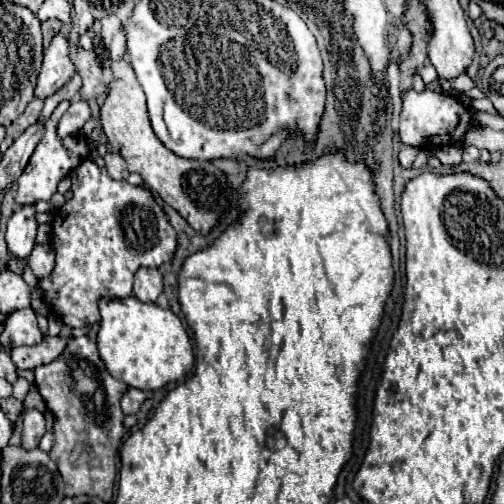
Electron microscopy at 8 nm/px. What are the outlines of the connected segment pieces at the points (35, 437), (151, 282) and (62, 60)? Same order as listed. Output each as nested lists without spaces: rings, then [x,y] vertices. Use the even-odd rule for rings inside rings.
[[[28,410],[24,414],[24,428],[22,428],[22,446],[24,448],[36,448],[40,438],[46,432],[46,420],[40,410]]]
[[[140,268],[134,274],[134,296],[140,302],[154,302],[162,292],[162,274],[158,270]]]
[[[62,30],[52,38],[50,46],[44,52],[44,62],[42,62],[42,70],[38,76],[36,96],[46,98],[46,96],[54,94],[70,80],[72,74],[74,74],[74,62],[70,58],[68,32]]]

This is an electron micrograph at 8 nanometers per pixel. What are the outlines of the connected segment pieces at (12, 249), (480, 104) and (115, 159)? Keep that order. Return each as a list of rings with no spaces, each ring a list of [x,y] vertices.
[[[22,206],[18,212],[14,212],[8,220],[8,230],[6,230],[8,252],[20,260],[26,260],[34,248],[36,228],[38,222],[34,206]]]
[[[488,98],[472,99],[470,103],[470,108],[474,108],[478,111],[487,112],[489,114],[499,116],[498,112],[496,112],[496,109],[494,108],[490,100],[488,100]]]
[[[106,154],[104,160],[106,160],[106,170],[108,170],[108,174],[112,178],[116,178],[116,180],[126,180],[128,178],[130,172],[128,172],[126,160],[122,156],[118,156],[118,154]]]

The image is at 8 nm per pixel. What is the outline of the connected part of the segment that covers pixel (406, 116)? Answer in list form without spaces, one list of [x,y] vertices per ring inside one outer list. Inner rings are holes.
[[[406,90],[402,94],[402,112],[400,112],[400,130],[398,130],[402,144],[434,150],[444,144],[460,142],[470,128],[474,128],[472,114],[454,96],[432,92],[432,90],[424,90],[424,92]]]

